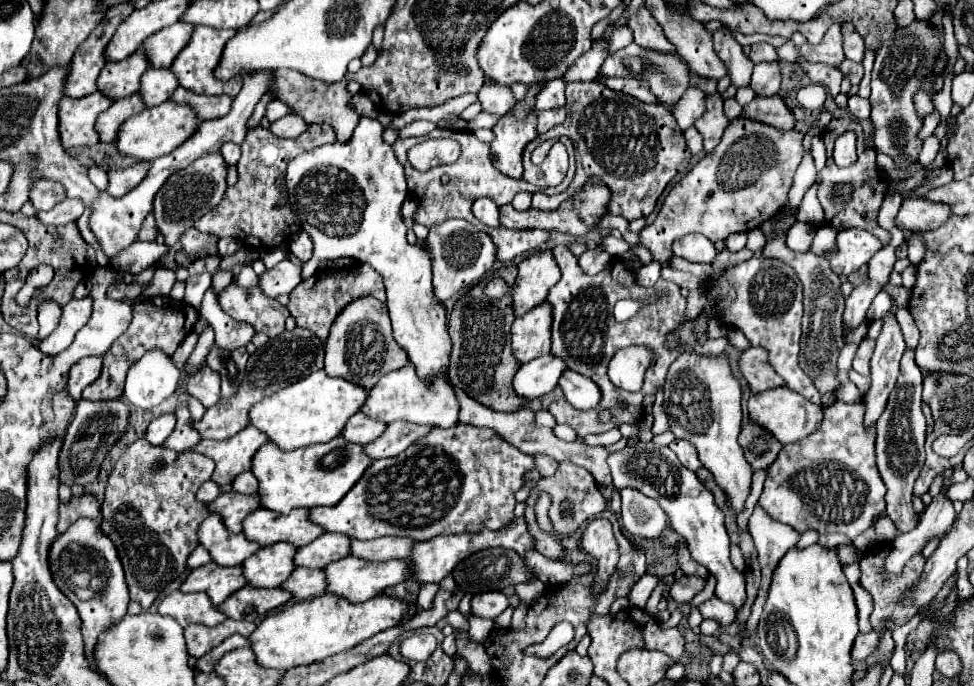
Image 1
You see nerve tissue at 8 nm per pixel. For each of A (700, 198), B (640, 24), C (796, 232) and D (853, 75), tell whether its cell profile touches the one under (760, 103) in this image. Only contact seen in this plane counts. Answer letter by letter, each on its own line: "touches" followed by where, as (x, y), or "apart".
A: touches (766, 123)
B: apart
C: apart
D: apart

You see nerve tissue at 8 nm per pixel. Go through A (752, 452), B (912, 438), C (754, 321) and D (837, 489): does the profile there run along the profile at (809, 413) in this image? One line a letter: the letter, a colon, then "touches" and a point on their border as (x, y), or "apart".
A: touches (768, 430)
B: apart
C: touches (802, 395)
D: touches (811, 432)

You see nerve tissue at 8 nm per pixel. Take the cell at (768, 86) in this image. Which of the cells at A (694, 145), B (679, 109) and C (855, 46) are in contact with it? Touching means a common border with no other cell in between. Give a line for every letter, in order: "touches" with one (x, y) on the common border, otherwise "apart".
A: apart
B: apart
C: apart

